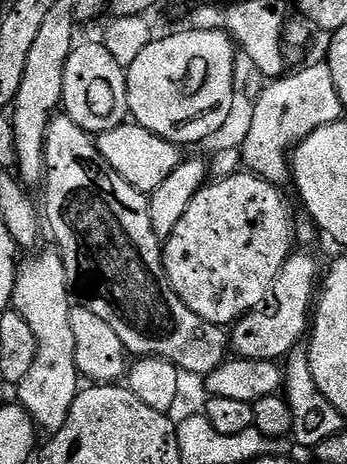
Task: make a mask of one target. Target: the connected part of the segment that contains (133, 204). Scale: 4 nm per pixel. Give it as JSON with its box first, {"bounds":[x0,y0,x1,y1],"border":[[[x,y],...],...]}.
{"bounds":[44,114,228,378],"border":[[[65,114],[55,115],[48,126],[48,134],[46,135],[46,175],[44,177],[44,189],[46,188],[46,208],[44,204],[44,220],[48,225],[48,232],[54,235],[57,251],[62,253],[64,262],[64,270],[68,274],[68,282],[71,289],[75,293],[78,292],[82,296],[86,296],[80,300],[81,307],[92,310],[92,314],[96,314],[103,320],[108,322],[108,326],[112,326],[112,330],[116,330],[116,338],[120,338],[120,342],[124,345],[127,353],[133,354],[138,358],[147,356],[155,356],[161,360],[167,360],[176,365],[183,373],[191,372],[198,378],[204,378],[212,370],[220,367],[228,358],[228,336],[219,325],[209,324],[204,318],[200,318],[196,314],[192,314],[192,310],[188,310],[188,306],[184,306],[184,302],[172,290],[172,286],[166,277],[166,267],[162,261],[163,245],[160,243],[156,231],[153,229],[152,217],[149,213],[149,199],[147,193],[137,192],[131,184],[124,182],[124,178],[120,178],[120,174],[116,174],[116,170],[112,170],[112,166],[108,166],[108,162],[104,158],[104,154],[100,154],[95,137],[84,131],[80,126],[76,126],[76,122],[72,122],[72,118]]]}

